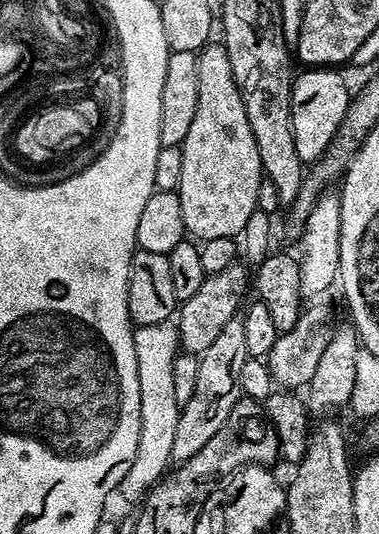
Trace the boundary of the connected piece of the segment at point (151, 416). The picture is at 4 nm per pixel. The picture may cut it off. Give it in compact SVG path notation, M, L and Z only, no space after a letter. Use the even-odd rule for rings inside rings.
M168 321L135 326L134 343L136 373L140 376L140 444L136 448L136 460L132 460L130 478L162 480L172 466L172 444L180 413L176 404L176 379L172 376L172 364L180 353L177 325Z

